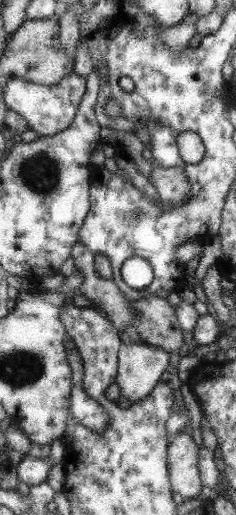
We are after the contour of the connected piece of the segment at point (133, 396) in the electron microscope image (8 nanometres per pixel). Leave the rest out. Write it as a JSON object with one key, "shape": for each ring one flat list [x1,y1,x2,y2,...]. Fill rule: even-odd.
{"shape":[[123,341,119,351,116,383,120,394,132,403,145,398,169,368,170,352,157,347]]}

